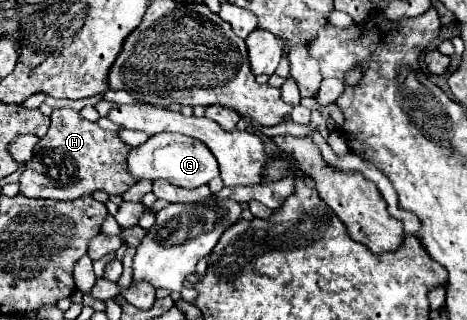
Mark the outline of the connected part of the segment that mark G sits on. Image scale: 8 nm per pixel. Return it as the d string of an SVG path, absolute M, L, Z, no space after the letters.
M162 133L162 135L150 137L146 143L138 145L138 147L130 149L128 173L134 179L150 179L150 181L164 179L178 187L194 189L194 187L206 185L208 181L218 177L220 169L218 169L214 155L210 153L210 149L204 143L196 141L194 137L186 137L182 133Z

